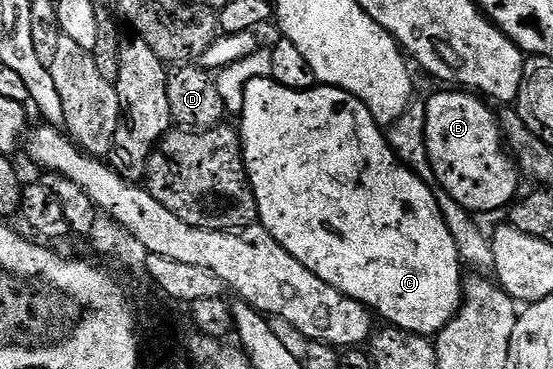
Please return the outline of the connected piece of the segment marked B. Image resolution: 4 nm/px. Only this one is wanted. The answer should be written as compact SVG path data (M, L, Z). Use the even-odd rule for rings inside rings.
M456 91L460 93L436 93L432 98L424 101L426 107L426 151L430 155L430 167L436 176L436 185L446 191L446 195L450 195L450 199L454 199L454 203L462 203L462 207L466 207L469 213L473 215L481 215L480 213L496 213L507 210L513 201L517 200L518 194L521 192L520 180L522 174L514 160L513 154L506 148L504 135L500 131L500 123L497 114L488 110L489 102L481 99L472 91Z

